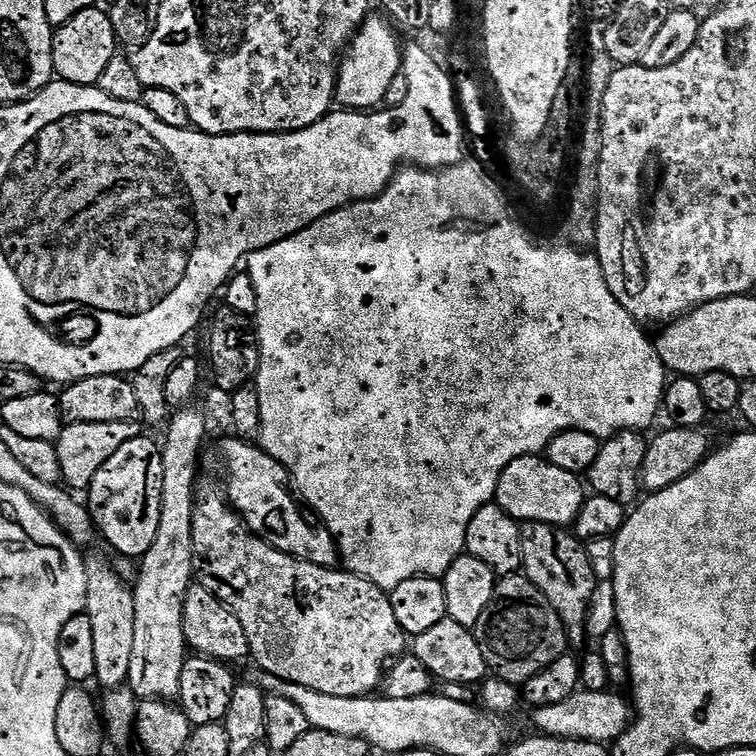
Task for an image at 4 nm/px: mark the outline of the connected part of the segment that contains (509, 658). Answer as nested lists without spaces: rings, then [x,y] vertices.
[[[523,574],[501,576],[497,579],[496,596],[490,602],[490,606],[486,606],[482,618],[478,618],[474,631],[478,646],[482,646],[482,656],[486,658],[489,669],[499,679],[517,686],[523,686],[540,671],[546,670],[570,648],[568,630],[565,628],[562,618],[558,618],[558,610],[554,610],[554,606],[550,606],[550,598],[546,598],[546,594],[542,594],[542,590],[534,587],[528,581],[528,577]]]

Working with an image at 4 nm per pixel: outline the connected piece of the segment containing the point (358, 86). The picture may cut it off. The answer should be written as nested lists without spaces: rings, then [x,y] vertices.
[[[369,15],[343,53],[336,74],[336,100],[344,103],[341,105],[345,109],[372,110],[383,105],[390,82],[401,75],[402,43],[396,37],[397,29],[383,15],[380,16]]]

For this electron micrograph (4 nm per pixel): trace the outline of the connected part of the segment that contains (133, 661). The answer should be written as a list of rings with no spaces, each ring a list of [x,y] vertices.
[[[180,406],[171,413],[167,421],[168,441],[162,444],[162,510],[158,518],[158,534],[150,545],[150,550],[139,557],[140,573],[136,576],[136,584],[132,588],[134,598],[134,651],[130,657],[130,674],[127,687],[140,700],[175,701],[180,695],[182,686],[182,666],[190,655],[186,642],[182,610],[186,602],[186,594],[194,584],[194,506],[198,479],[196,471],[200,468],[200,451],[204,448],[204,435],[208,432],[208,424],[204,416],[193,406]]]

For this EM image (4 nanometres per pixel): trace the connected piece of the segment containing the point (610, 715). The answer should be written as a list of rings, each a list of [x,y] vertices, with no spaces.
[[[577,690],[572,696],[563,699],[562,702],[557,702],[553,705],[537,707],[532,713],[532,724],[537,733],[546,736],[557,736],[558,738],[570,738],[571,740],[589,740],[590,742],[598,742],[599,744],[607,745],[608,740],[611,742],[619,741],[624,735],[624,731],[634,715],[633,709],[630,707],[629,701],[619,696],[619,691],[609,690],[606,692],[585,692]]]

